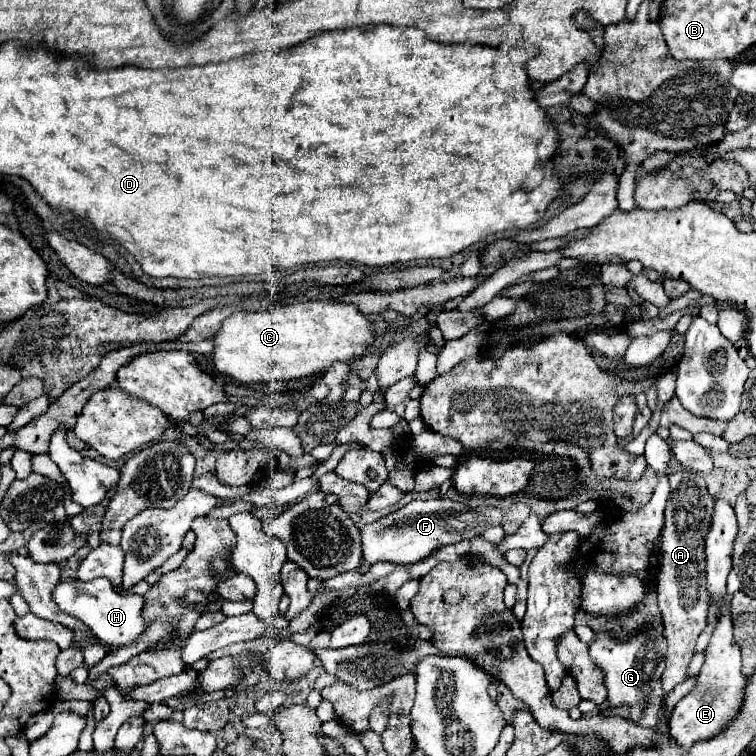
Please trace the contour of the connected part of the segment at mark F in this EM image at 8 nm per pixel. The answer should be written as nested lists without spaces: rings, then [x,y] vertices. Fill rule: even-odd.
[[[438,498],[438,500],[412,500],[404,508],[380,518],[378,522],[366,524],[360,530],[362,538],[362,562],[356,568],[358,574],[366,574],[368,568],[376,562],[394,562],[394,564],[412,564],[428,554],[432,554],[438,546],[456,544],[460,540],[470,540],[476,534],[486,530],[492,524],[502,524],[502,512],[492,506],[470,506],[466,502]]]

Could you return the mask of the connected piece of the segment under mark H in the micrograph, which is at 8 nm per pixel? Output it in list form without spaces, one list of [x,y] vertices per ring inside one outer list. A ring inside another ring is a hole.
[[[78,578],[60,580],[52,590],[52,600],[56,602],[56,606],[62,612],[84,622],[102,642],[106,642],[112,648],[134,642],[146,630],[146,624],[140,618],[142,596],[114,592],[108,578],[96,578],[96,580],[88,580],[88,582],[82,582]]]

